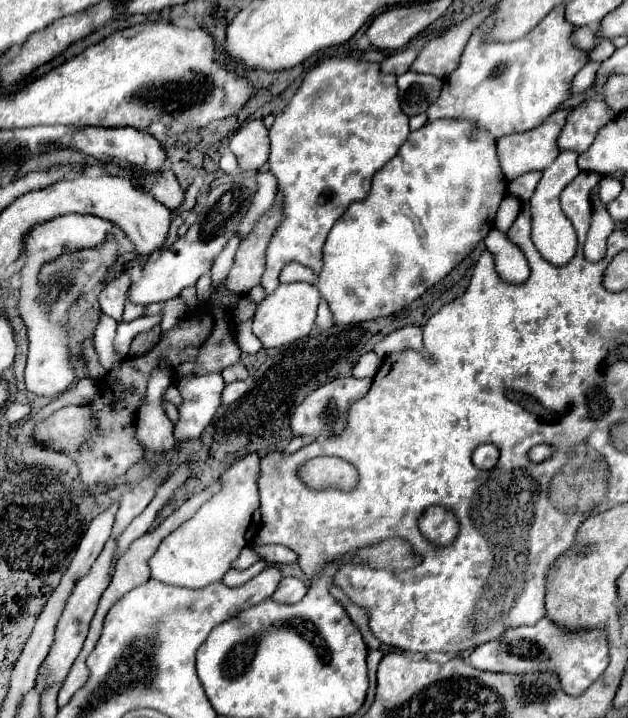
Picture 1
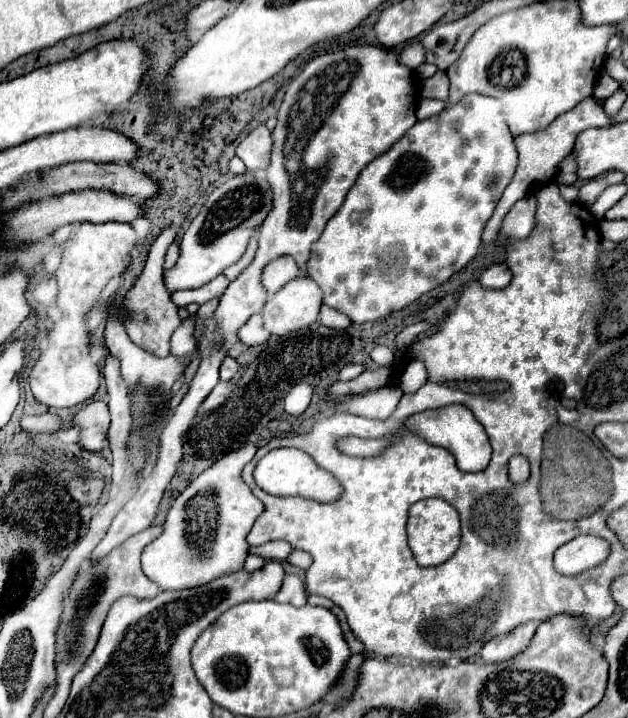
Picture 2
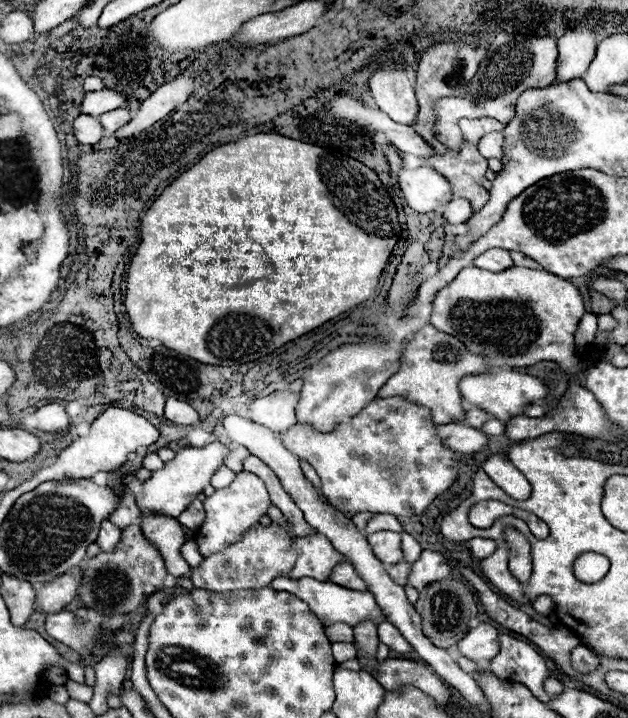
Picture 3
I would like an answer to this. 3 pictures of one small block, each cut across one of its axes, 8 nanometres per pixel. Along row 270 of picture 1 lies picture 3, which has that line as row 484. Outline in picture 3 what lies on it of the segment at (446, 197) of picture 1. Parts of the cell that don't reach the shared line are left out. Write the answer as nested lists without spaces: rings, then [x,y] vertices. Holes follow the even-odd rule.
[[[394,396],[394,398],[372,400],[350,422],[336,426],[328,434],[316,432],[310,426],[296,424],[284,432],[278,432],[278,436],[292,454],[308,460],[316,468],[322,482],[322,494],[340,512],[414,516],[422,514],[440,492],[450,488],[450,484],[458,474],[458,462],[460,462],[458,454],[440,442],[434,428],[436,426],[426,408],[416,406],[406,398]]]

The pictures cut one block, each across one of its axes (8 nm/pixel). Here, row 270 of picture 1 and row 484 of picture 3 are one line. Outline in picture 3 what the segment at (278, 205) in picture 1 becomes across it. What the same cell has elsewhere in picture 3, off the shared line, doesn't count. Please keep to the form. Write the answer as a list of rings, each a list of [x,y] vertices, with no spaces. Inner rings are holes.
[[[248,472],[236,474],[236,478],[230,486],[220,488],[212,496],[204,498],[206,518],[198,530],[200,534],[196,532],[196,538],[194,538],[198,542],[200,554],[210,556],[210,554],[216,554],[218,550],[226,548],[228,544],[238,542],[246,530],[250,530],[254,524],[258,524],[260,516],[268,512],[268,506],[270,506],[270,496],[268,496],[266,486],[254,474],[248,474]]]

